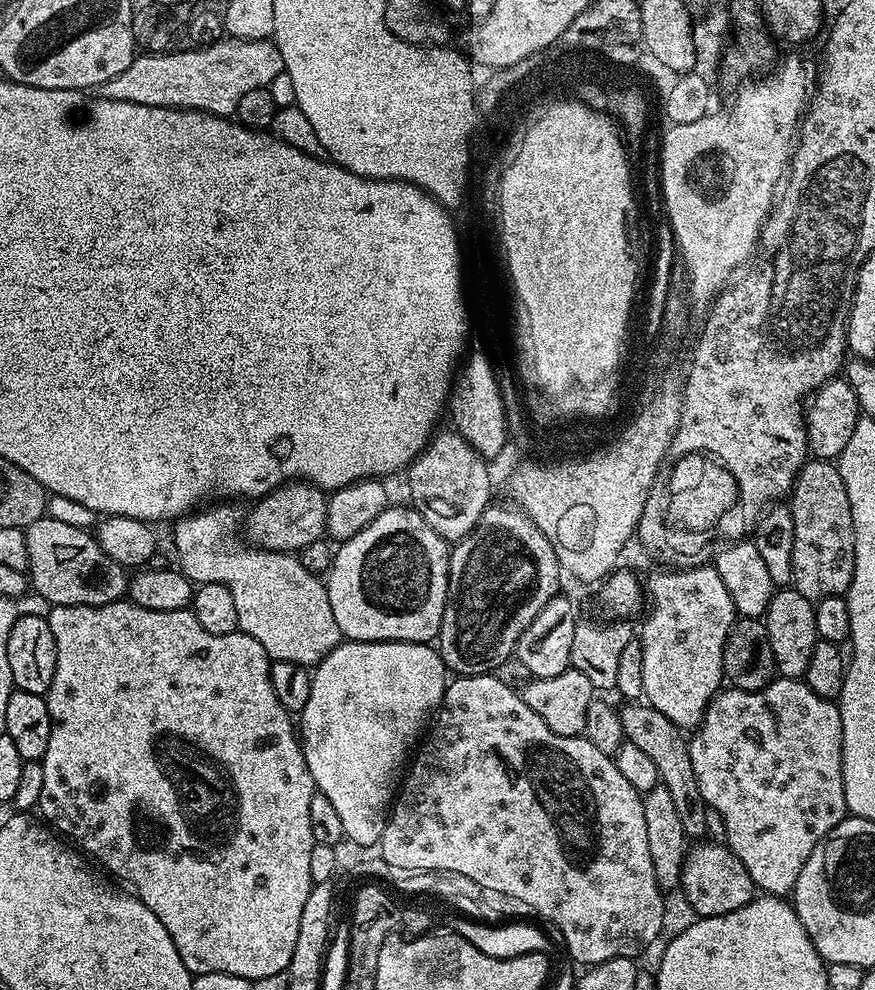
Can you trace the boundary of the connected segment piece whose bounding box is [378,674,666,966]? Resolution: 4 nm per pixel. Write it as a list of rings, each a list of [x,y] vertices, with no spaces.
[[[496,674],[456,676],[455,679],[449,683],[447,690],[444,692],[440,707],[435,713],[434,723],[431,725],[431,728],[433,727],[432,733],[430,733],[430,728],[430,731],[427,733],[427,736],[429,735],[428,741],[426,741],[426,736],[423,743],[419,745],[418,751],[415,753],[414,759],[411,761],[410,767],[407,769],[406,775],[403,777],[398,789],[398,795],[395,797],[394,803],[389,811],[388,821],[386,822],[384,833],[378,845],[378,856],[386,862],[390,862],[392,868],[400,868],[403,872],[409,874],[418,872],[453,872],[454,874],[466,874],[467,878],[470,878],[471,881],[476,882],[478,886],[482,886],[486,890],[497,891],[520,899],[522,903],[524,903],[525,909],[532,911],[533,908],[542,919],[549,920],[549,922],[560,931],[560,936],[564,939],[564,944],[568,947],[569,954],[573,956],[571,959],[575,961],[577,965],[584,964],[583,966],[591,966],[593,964],[601,964],[610,958],[618,958],[619,956],[639,957],[638,954],[643,948],[648,948],[656,939],[661,939],[664,930],[662,926],[662,910],[664,909],[664,898],[666,895],[658,886],[658,878],[654,878],[654,864],[650,862],[650,846],[646,846],[646,814],[642,814],[644,802],[641,793],[636,792],[634,786],[630,786],[630,782],[626,782],[626,778],[622,778],[622,774],[619,772],[613,757],[607,756],[602,750],[597,750],[594,746],[594,742],[590,742],[582,734],[578,736],[554,734],[550,730],[550,726],[546,726],[546,722],[542,722],[542,718],[538,718],[538,714],[534,714],[534,710],[530,710],[530,706],[526,706],[523,695],[521,695],[517,689],[515,692],[506,681],[499,680],[498,677],[499,675]]]

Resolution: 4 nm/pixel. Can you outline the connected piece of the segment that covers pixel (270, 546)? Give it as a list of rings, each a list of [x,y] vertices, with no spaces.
[[[289,482],[273,488],[267,496],[255,501],[256,510],[248,518],[249,545],[264,548],[267,552],[286,552],[289,554],[299,553],[302,546],[310,546],[310,542],[321,539],[325,535],[326,510],[328,509],[329,497],[325,489],[318,488],[307,482]]]

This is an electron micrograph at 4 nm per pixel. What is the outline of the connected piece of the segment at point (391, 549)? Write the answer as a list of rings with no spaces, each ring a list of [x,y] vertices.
[[[389,506],[385,512],[378,514],[374,522],[370,522],[354,538],[343,541],[335,549],[332,557],[332,569],[326,573],[326,587],[330,598],[330,610],[334,610],[334,622],[338,622],[338,630],[345,641],[357,640],[367,644],[432,644],[439,637],[442,626],[442,614],[444,613],[444,603],[448,597],[448,558],[450,555],[449,545],[443,536],[439,536],[433,528],[422,518],[422,514],[417,512],[415,507],[396,508]]]

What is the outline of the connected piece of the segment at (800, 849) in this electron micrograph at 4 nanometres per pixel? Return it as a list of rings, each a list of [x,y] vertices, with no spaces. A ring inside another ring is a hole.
[[[777,678],[771,680],[762,690],[753,692],[728,686],[717,692],[715,698],[708,703],[708,708],[704,711],[704,719],[700,721],[694,735],[696,737],[691,737],[687,743],[691,765],[694,766],[694,775],[698,782],[698,790],[701,791],[707,807],[713,808],[721,815],[724,823],[723,839],[728,848],[740,859],[742,866],[746,866],[746,874],[750,874],[753,885],[761,893],[781,898],[787,897],[791,893],[792,887],[798,882],[798,874],[802,870],[802,866],[806,866],[806,858],[810,858],[814,846],[818,842],[822,842],[826,838],[826,834],[830,834],[830,830],[834,830],[834,826],[838,826],[838,822],[842,822],[845,816],[849,815],[842,778],[842,714],[839,703],[836,700],[827,700],[814,694],[814,690],[810,690],[810,686],[804,683],[803,679]]]

